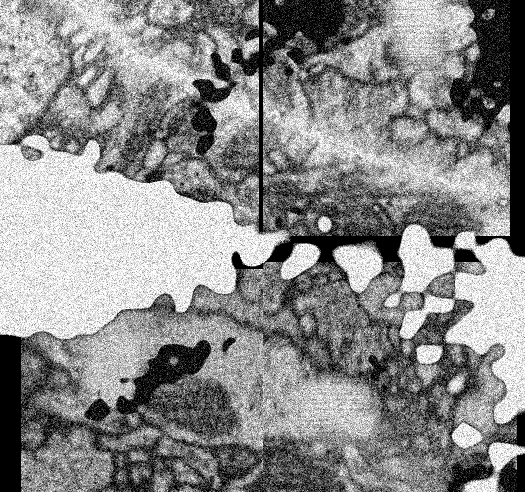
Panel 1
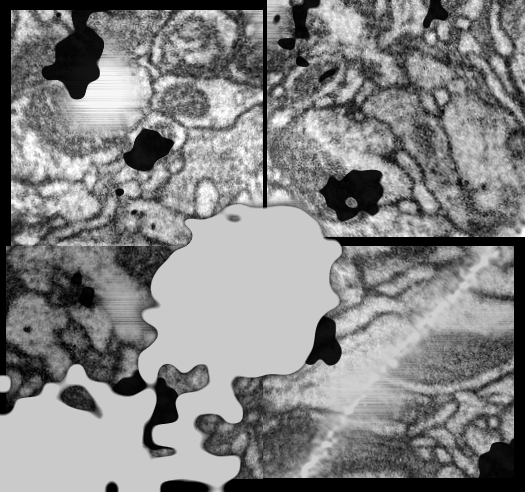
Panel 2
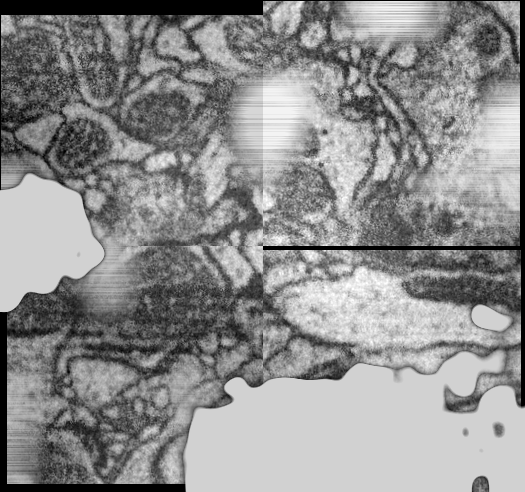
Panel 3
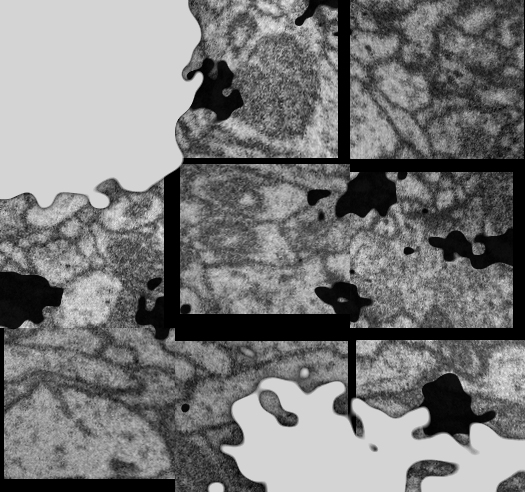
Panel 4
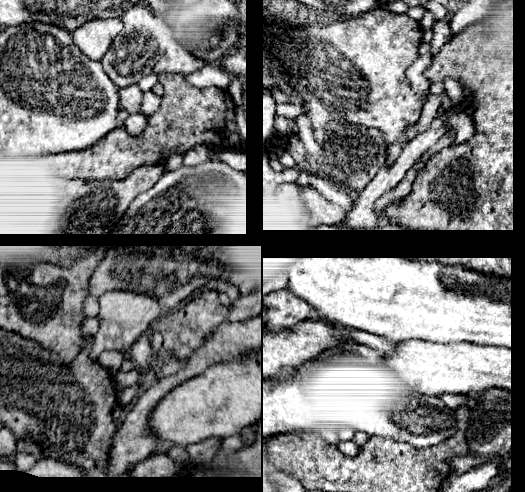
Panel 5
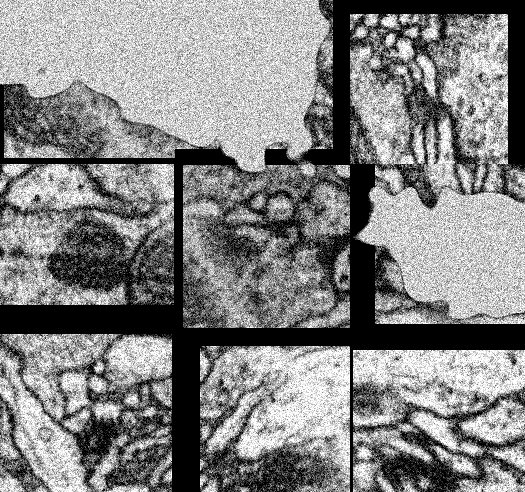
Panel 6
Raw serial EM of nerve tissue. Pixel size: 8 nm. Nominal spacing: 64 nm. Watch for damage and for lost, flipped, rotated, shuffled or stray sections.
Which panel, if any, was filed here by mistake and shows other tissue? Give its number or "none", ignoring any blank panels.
4

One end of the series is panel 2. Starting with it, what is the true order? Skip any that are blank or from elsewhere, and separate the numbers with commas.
2, 1, 6, 3, 5

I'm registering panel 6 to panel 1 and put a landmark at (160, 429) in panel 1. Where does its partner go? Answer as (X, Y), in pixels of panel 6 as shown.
(402, 427)

